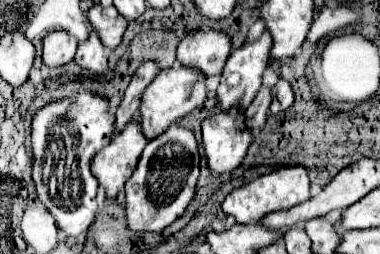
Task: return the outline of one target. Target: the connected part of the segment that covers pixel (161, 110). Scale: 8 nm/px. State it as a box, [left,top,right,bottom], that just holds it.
[138,65,206,141]

